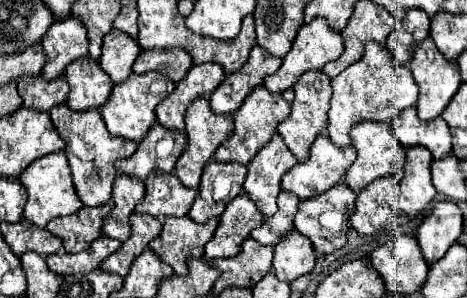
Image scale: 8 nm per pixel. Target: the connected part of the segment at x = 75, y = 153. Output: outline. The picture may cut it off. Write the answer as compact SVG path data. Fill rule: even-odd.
M60 104L50 110L50 118L54 122L54 128L58 130L60 138L66 142L66 158L72 168L74 188L78 198L84 202L84 206L102 206L110 200L112 184L116 178L116 160L128 158L136 152L136 144L132 140L116 138L106 130L106 124L98 110L88 112L74 112L66 104Z

